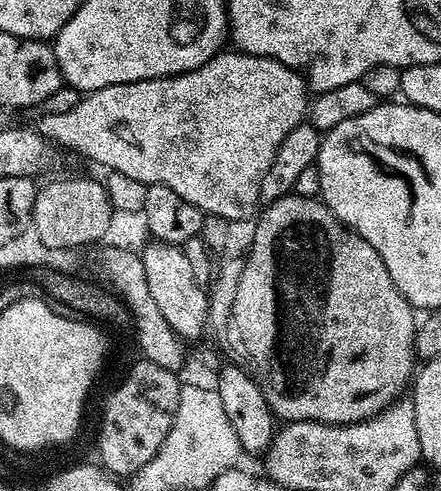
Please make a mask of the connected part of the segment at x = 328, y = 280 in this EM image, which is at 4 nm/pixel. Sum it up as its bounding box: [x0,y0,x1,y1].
[234,192,418,426]

